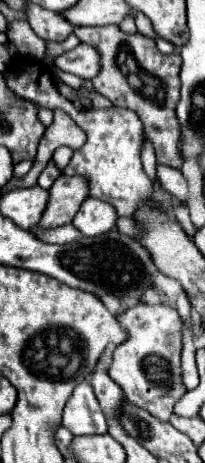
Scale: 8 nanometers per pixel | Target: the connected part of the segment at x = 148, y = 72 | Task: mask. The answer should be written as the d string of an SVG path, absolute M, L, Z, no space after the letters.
M118 24L112 26L94 26L94 28L74 28L74 34L80 38L80 42L92 44L100 56L102 56L102 70L96 78L92 78L92 84L96 92L106 96L114 106L130 108L134 110L142 124L146 138L154 144L156 158L164 166L180 168L184 160L180 160L178 154L178 140L180 140L180 128L176 120L176 104L180 98L180 54L160 54L156 50L156 44L152 38L136 34L126 34L120 30Z

